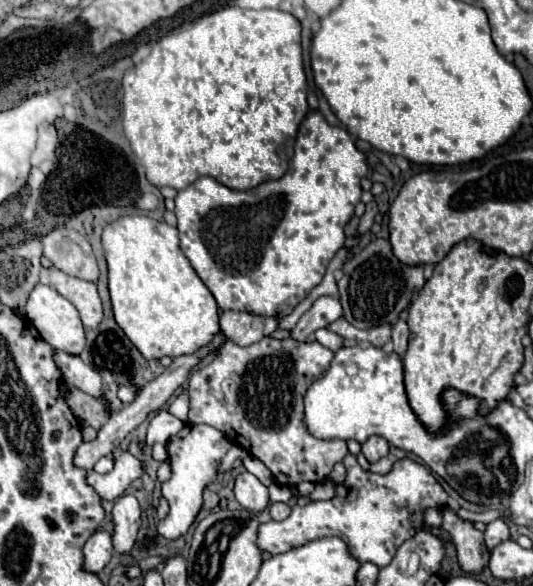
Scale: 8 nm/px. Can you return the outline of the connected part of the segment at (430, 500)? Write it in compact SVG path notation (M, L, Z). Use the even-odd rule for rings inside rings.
M348 454L344 458L344 466L346 466L346 480L336 486L336 496L330 500L312 500L306 506L294 506L292 514L286 520L270 520L266 524L260 524L260 536L258 536L258 544L264 552L270 554L282 554L288 552L296 546L308 544L312 540L318 538L328 538L328 536L336 536L340 540L346 542L348 552L358 560L358 562L372 562L376 566L388 566L392 562L392 556L396 554L396 550L400 548L400 544L408 538L412 538L418 530L424 528L424 512L432 506L432 508L442 508L448 504L448 494L442 488L442 484L418 462L410 460L410 458L402 458L396 460L392 470L386 474L374 474L364 470L358 462L354 454Z

